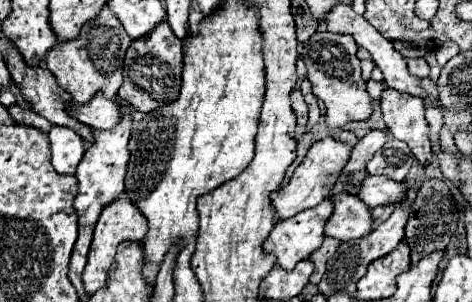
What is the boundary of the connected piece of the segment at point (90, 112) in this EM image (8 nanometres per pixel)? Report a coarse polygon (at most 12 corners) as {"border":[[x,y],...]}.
{"border":[[103,91],[69,111],[79,123],[99,131],[115,127],[121,103]]}

